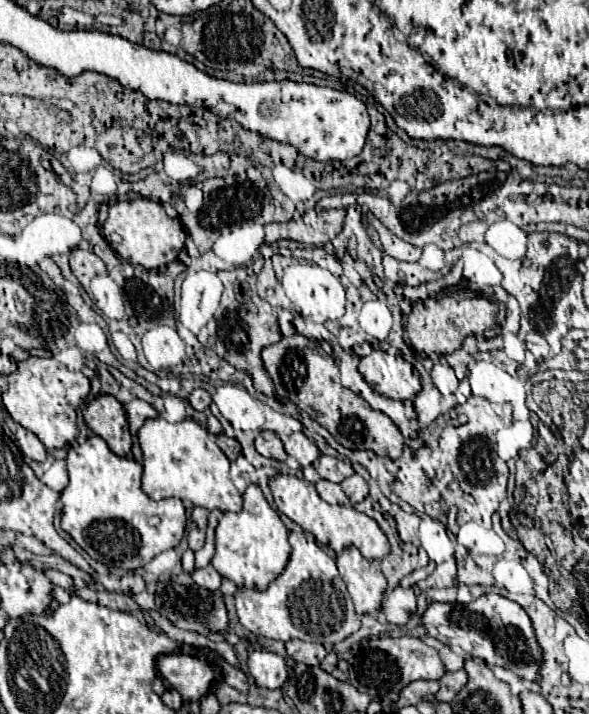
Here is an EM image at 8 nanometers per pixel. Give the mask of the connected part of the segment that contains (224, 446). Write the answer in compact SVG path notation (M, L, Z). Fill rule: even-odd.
M224 433L216 437L216 443L218 443L218 447L226 453L226 457L228 457L230 461L234 461L234 459L242 453L240 443L238 443L236 439L232 439L232 437L228 437L228 435L224 435Z

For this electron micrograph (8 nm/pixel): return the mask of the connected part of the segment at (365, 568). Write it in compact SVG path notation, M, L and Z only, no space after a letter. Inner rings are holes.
M356 547L344 549L336 557L336 563L354 601L356 613L376 613L386 591L386 577L382 575L382 571L372 561L364 559Z

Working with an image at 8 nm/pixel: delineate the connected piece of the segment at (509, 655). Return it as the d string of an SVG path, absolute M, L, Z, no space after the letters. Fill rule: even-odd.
M484 593L472 603L462 605L462 621L458 603L432 603L422 621L428 629L428 635L436 637L444 645L460 647L464 653L484 659L488 665L506 667L522 679L540 681L538 673L542 665L542 647L538 645L528 613L518 603L498 593Z

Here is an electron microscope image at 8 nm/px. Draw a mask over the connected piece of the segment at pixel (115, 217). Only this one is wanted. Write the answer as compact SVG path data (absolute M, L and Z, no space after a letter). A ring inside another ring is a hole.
M134 197L126 201L116 201L110 205L110 215L106 221L108 229L114 231L110 237L105 238L110 247L120 253L132 265L141 265L147 270L167 266L168 263L178 259L178 253L184 249L186 233L178 219L166 215L164 207L158 201ZM122 241L122 243L120 243ZM119 244L120 245L117 245Z

